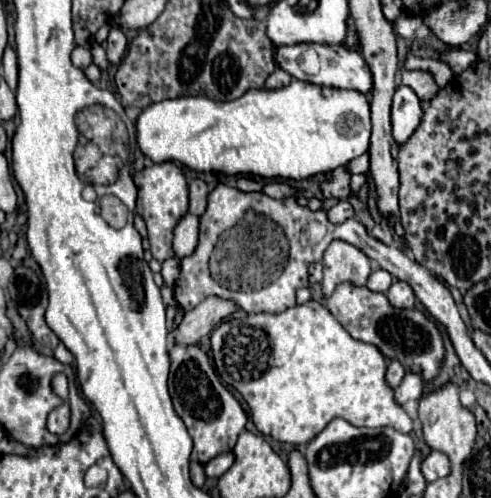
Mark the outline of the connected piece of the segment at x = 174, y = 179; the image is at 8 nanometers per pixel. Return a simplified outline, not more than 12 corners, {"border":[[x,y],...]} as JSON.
{"border":[[175,162],[135,172],[135,212],[155,260],[173,258],[173,228],[189,210]]}

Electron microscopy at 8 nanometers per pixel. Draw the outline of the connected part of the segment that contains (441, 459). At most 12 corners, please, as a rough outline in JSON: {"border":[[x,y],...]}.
{"border":[[431,450],[421,472],[427,482],[445,478],[449,460],[443,452]]}

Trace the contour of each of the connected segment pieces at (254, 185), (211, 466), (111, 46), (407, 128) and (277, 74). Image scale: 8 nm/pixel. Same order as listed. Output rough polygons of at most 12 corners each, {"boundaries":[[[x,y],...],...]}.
{"boundaries":[[[251,176],[237,180],[237,188],[243,192],[261,190],[263,184]],[[231,452],[219,454],[205,464],[209,478],[219,478],[231,468]],[[113,26],[107,38],[107,58],[119,64],[127,38]],[[409,86],[393,96],[393,138],[403,144],[421,122],[421,100]],[[277,70],[267,78],[269,90],[283,88],[291,82],[285,70]]]}

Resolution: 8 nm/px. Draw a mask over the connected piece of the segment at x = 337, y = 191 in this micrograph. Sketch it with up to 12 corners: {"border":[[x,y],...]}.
{"border":[[339,166],[319,184],[325,198],[347,200],[347,166]]}

